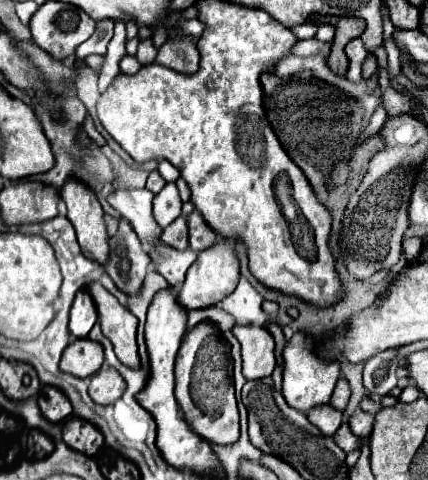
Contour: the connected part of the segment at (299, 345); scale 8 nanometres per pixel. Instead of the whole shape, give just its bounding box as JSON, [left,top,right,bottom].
[282,333,340,413]

